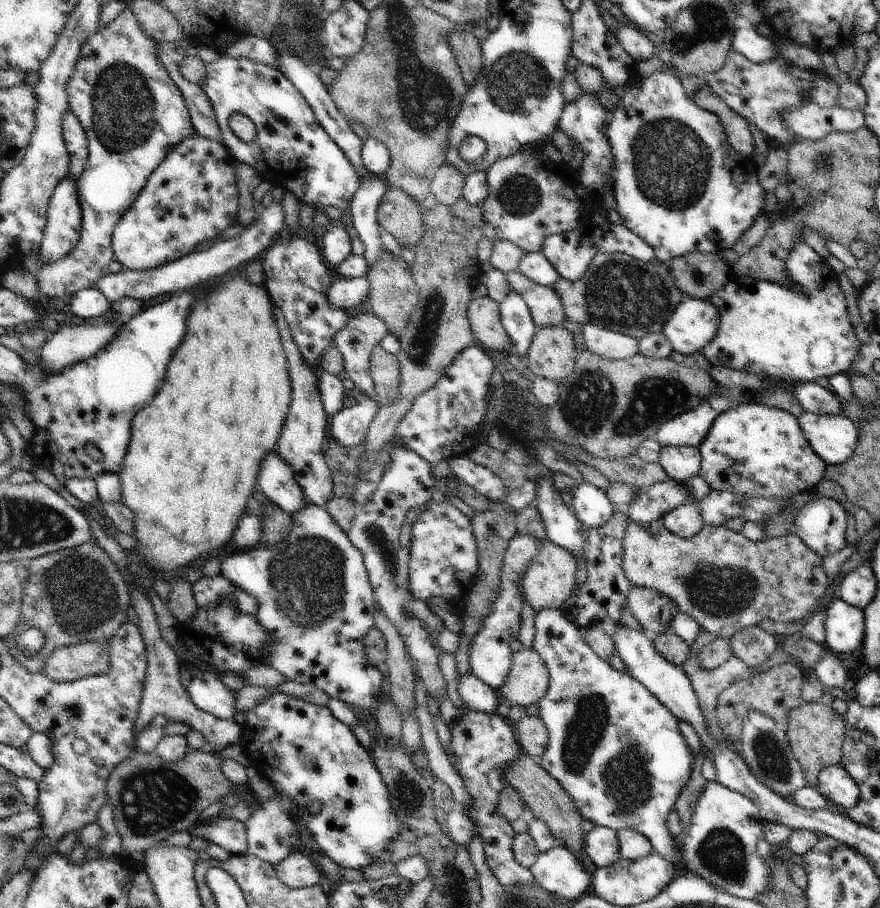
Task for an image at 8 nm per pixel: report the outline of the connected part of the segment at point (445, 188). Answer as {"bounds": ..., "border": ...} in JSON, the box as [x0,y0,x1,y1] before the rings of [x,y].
{"bounds":[432,163,465,206],"border":[[[444,163],[433,178],[432,196],[444,206],[454,206],[456,200],[463,196],[465,178],[452,164]]]}

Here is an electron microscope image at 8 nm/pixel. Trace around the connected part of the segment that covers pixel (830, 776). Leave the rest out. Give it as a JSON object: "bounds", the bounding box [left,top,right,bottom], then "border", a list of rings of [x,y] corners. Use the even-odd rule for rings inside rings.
{"bounds":[816,764,860,812],"border":[[[841,764],[829,766],[820,772],[816,790],[845,812],[860,802],[858,784]]]}

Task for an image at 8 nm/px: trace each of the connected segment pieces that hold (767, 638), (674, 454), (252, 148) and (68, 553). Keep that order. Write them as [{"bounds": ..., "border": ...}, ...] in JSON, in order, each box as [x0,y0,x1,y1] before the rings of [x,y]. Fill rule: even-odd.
[{"bounds":[729,626,779,668],"border":[[[760,626],[742,629],[729,641],[733,656],[750,668],[764,664],[779,645],[774,635],[764,631]]]},{"bounds":[658,446,700,484],"border":[[[667,446],[661,450],[658,462],[669,478],[682,484],[700,473],[700,449],[691,446]]]},{"bounds":[199,53,360,212],"border":[[[224,53],[217,62],[207,64],[206,78],[199,87],[214,107],[216,120],[222,133],[222,143],[226,145],[236,162],[252,166],[258,174],[259,181],[271,181],[273,185],[279,185],[285,191],[292,192],[301,204],[311,204],[315,208],[332,206],[343,212],[348,211],[353,195],[360,188],[360,175],[350,164],[350,159],[342,149],[322,128],[302,93],[282,72],[271,66],[256,64],[251,60],[236,60]],[[238,112],[248,116],[256,126],[256,138],[250,143],[242,142],[229,127],[229,118]]]},{"bounds":[5,542,132,674],"border":[[[94,542],[35,558],[27,562],[27,569],[29,575],[24,584],[20,620],[18,620],[12,634],[5,638],[5,643],[8,646],[8,654],[32,674],[42,674],[48,658],[60,646],[111,641],[120,626],[132,617],[132,597],[130,596],[128,583],[124,580],[124,576],[120,574],[116,563],[112,562],[104,549],[100,548],[100,545],[94,544]],[[28,628],[38,628],[45,634],[44,647],[33,658],[20,651],[16,643],[18,636],[22,632],[26,632]]]}]

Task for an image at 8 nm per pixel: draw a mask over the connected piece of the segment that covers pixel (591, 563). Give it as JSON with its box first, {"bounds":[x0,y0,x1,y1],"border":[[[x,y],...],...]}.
{"bounds":[560,509,633,636],"border":[[[624,509],[615,510],[612,518],[604,526],[591,528],[587,532],[586,557],[587,578],[584,584],[575,586],[571,596],[564,600],[560,612],[568,622],[573,622],[582,631],[588,628],[598,628],[604,634],[612,636],[616,626],[622,626],[621,608],[626,605],[626,599],[633,587],[626,578],[623,568],[623,538],[631,520]]]}

